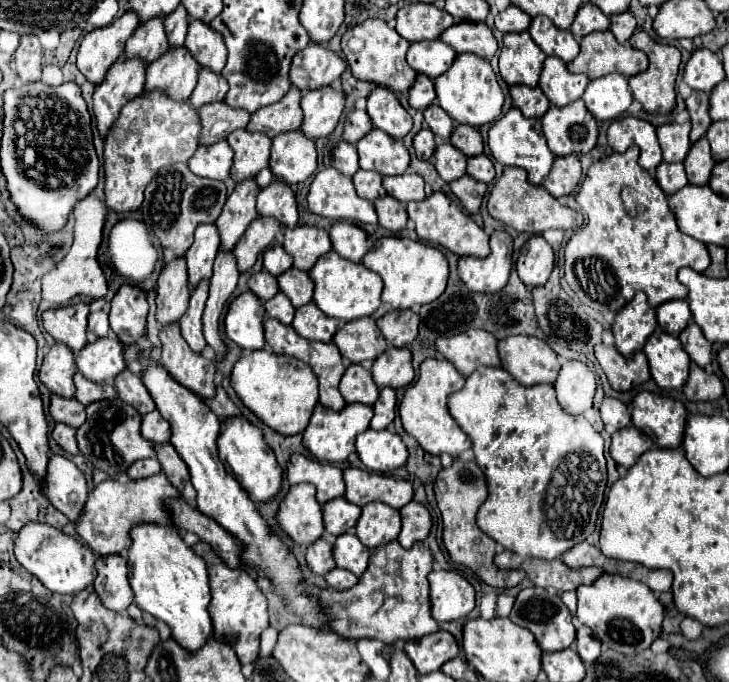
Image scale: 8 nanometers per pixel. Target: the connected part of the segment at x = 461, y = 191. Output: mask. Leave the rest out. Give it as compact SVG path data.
M461 176L459 180L453 180L451 184L451 192L461 200L461 204L467 208L467 212L471 214L479 214L479 206L481 200L487 192L487 184L473 180L471 176Z

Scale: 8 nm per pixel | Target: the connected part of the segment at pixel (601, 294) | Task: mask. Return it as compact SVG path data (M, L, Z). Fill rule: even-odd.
M631 146L623 154L591 164L577 194L585 222L565 246L565 280L583 304L599 312L621 310L635 292L645 292L653 308L667 300L687 298L687 288L677 280L679 268L695 264L691 268L703 272L709 266L705 244L677 228L665 192L637 164L637 158L639 148Z

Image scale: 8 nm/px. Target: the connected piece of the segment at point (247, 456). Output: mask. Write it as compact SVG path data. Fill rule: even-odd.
M227 416L223 422L221 434L219 434L219 458L223 464L229 464L233 476L237 482L247 490L249 498L253 502L265 502L279 494L281 490L281 466L275 460L273 450L267 446L261 428L251 424L243 416Z

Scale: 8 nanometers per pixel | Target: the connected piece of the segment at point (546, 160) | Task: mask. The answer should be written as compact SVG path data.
M511 108L505 116L501 116L491 128L489 128L489 138L487 138L487 144L491 148L491 154L493 158L503 164L503 166L519 166L523 170L527 170L527 180L531 184L541 184L545 180L545 176L549 174L551 170L551 164L555 160L555 156L551 154L549 146L547 146L547 140L543 136L543 130L541 130L541 120L537 118L525 118L521 114L519 108Z

